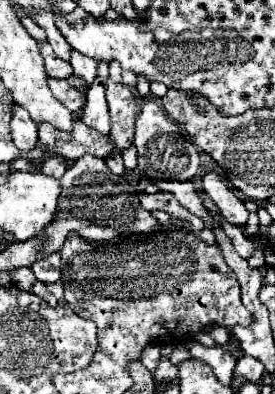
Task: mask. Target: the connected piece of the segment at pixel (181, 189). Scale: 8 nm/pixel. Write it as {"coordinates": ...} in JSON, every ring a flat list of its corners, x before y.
{"coordinates":[[158,180,156,186,160,190,166,190,166,192,172,192,178,202,192,214,200,216,208,226,212,226,212,218,206,214,206,208,202,206,202,200,194,188,192,182,174,182,174,180]]}

